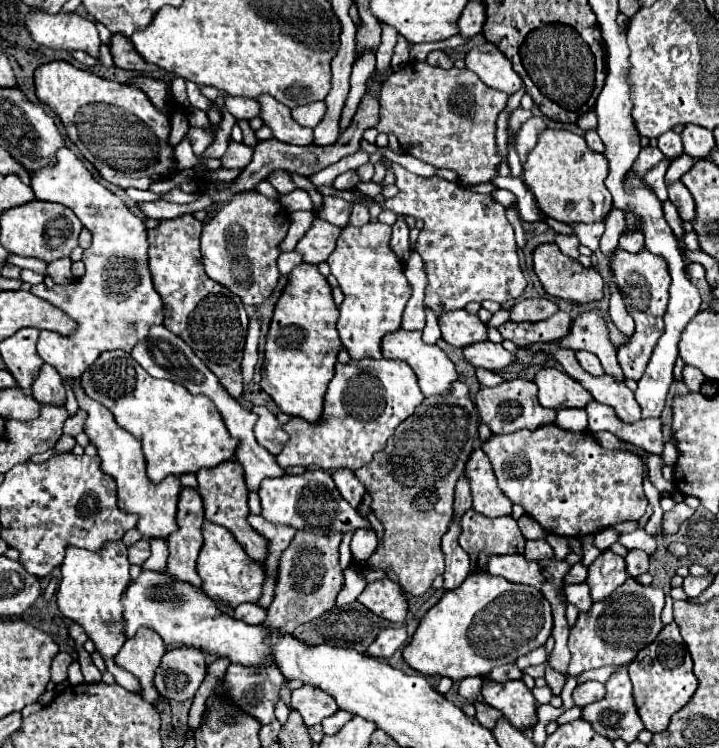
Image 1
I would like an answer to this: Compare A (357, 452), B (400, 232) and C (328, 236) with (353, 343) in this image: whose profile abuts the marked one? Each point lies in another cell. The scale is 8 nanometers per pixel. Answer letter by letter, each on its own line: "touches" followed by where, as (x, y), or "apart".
A: touches (366, 357)
B: touches (392, 249)
C: touches (335, 245)

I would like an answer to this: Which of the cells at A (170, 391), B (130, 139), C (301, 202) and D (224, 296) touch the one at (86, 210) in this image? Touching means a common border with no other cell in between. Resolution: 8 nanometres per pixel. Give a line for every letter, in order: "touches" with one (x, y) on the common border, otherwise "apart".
A: touches (99, 355)
B: touches (84, 159)
C: apart
D: touches (152, 279)

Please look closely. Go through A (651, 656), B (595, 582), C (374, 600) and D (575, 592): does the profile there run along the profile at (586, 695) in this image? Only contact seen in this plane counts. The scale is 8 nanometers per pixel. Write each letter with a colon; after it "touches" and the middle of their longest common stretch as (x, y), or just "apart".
A: apart
B: apart
C: apart
D: apart

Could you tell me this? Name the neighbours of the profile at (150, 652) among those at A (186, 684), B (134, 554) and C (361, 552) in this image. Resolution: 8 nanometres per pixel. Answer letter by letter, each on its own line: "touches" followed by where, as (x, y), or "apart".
A: touches (155, 674)
B: apart
C: apart

